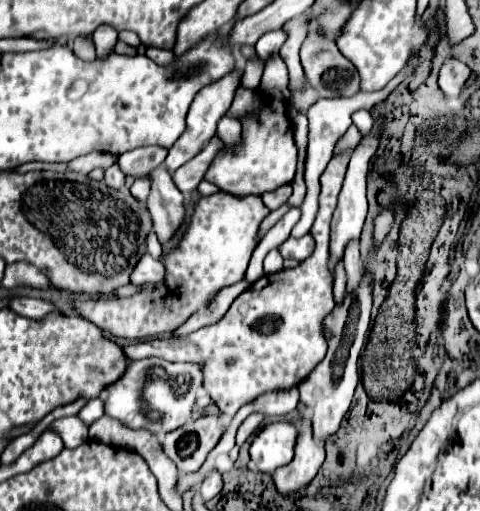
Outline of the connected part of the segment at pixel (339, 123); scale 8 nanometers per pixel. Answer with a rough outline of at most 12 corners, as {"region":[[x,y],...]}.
{"region":[[417,57],[383,89],[351,99],[317,99],[307,109],[307,195],[293,237],[309,233],[319,175],[357,109],[370,109],[417,66]]}

